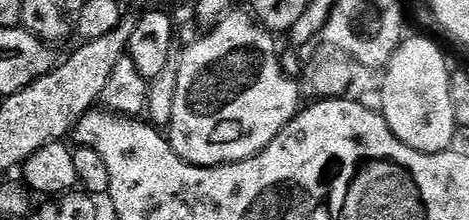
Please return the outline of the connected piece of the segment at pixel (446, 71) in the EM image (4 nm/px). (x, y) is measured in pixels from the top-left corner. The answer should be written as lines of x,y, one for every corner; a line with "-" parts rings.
425,36
402,39
401,45
384,69
385,84
380,85
383,96
381,115
389,128
404,144
420,152
444,152
450,147
449,77
451,67
441,48

